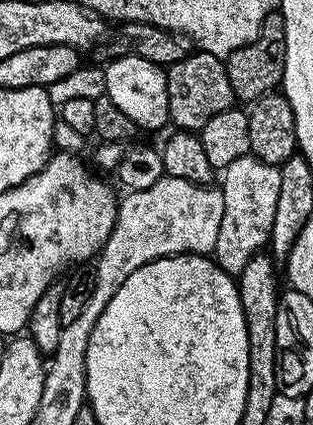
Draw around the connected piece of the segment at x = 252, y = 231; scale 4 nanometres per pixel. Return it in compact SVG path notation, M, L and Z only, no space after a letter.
M251 153L238 157L238 161L223 168L222 175L224 183L219 184L219 189L224 194L224 208L214 262L228 275L236 277L242 269L246 269L246 261L250 261L250 257L261 254L269 246L268 238L274 225L274 208L278 205L282 177L279 167L270 165Z

